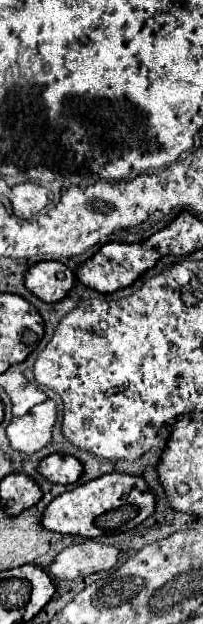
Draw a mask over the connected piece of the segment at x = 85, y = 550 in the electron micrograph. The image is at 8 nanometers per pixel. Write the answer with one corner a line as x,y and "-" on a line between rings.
85,540
83,544
73,544
57,554
49,566
49,574
57,580
75,580
79,576
89,576
113,568
119,560
119,554
121,550
117,546

